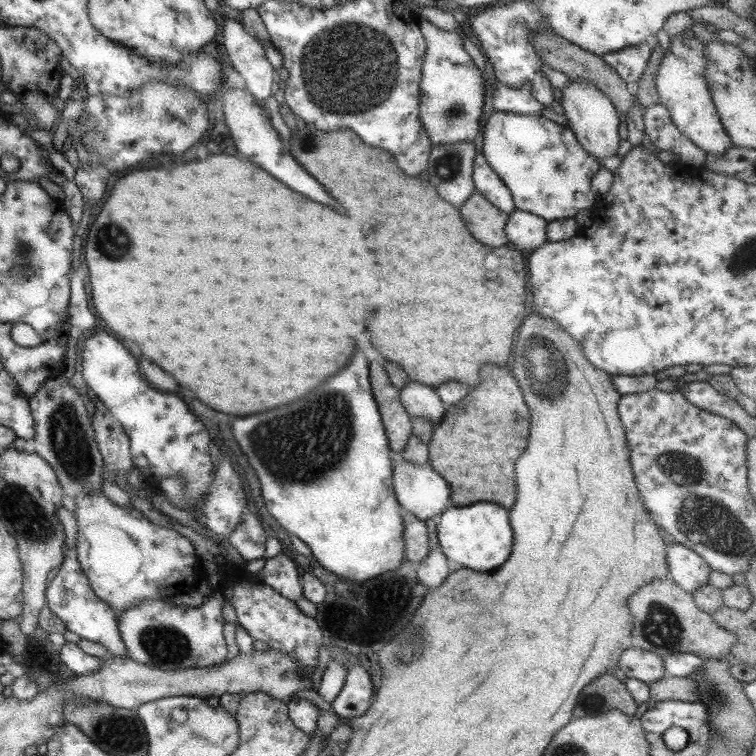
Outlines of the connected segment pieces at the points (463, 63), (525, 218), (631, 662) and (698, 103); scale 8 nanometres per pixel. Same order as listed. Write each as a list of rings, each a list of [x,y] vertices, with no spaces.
[[[420,17],[427,51],[420,85],[419,117],[433,145],[472,141],[480,132],[484,106],[484,73],[476,67],[462,42],[461,32],[448,32]]]
[[[514,209],[505,226],[506,236],[512,246],[521,252],[531,253],[547,242],[548,221],[531,212]]]
[[[634,646],[621,654],[617,666],[629,678],[636,678],[645,683],[658,682],[667,674],[664,659],[661,656]]]
[[[680,34],[676,38],[671,38],[665,56],[656,77],[660,104],[669,111],[678,130],[704,152],[710,155],[724,155],[733,144],[721,123],[719,112],[709,92],[709,84],[705,79],[707,64],[705,44],[696,37],[686,38],[684,34]]]

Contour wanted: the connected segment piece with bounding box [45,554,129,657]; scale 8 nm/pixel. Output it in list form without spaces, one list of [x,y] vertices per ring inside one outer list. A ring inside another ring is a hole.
[[[72,554],[66,556],[60,566],[61,572],[46,588],[47,607],[65,624],[68,631],[82,639],[103,644],[112,656],[129,657],[121,639],[118,613],[95,595],[80,563]]]

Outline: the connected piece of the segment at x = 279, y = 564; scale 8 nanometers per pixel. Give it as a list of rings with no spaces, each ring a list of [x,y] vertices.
[[[288,551],[266,560],[265,567],[256,576],[255,581],[270,586],[292,602],[296,603],[303,598],[301,578]]]

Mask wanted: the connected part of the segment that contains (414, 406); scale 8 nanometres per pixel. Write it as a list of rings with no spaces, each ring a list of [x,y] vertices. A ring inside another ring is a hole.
[[[412,380],[399,391],[399,397],[411,417],[419,416],[432,424],[440,423],[448,409],[436,389]]]

